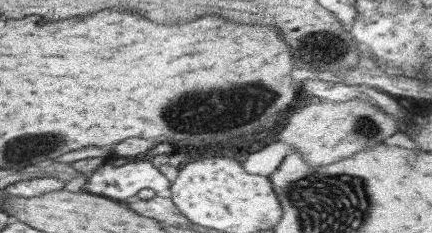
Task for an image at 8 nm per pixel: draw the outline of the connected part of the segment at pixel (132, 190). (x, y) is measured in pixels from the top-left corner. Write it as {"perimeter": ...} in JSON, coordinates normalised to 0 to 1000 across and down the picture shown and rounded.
{"perimeter":[[[310,687],[273,712],[236,700],[199,760],[192,820],[264,863],[315,845],[317,820],[338,807],[359,824],[391,811],[396,785],[343,687]]]}

